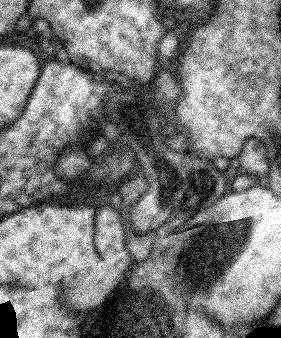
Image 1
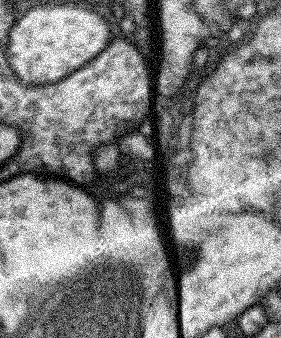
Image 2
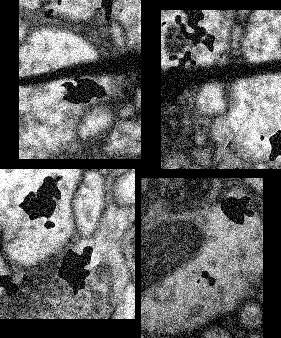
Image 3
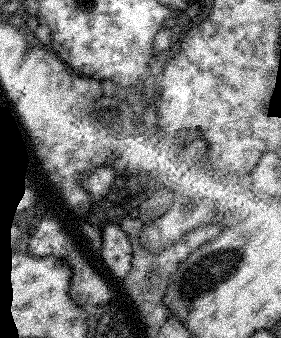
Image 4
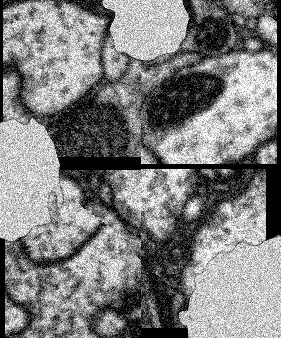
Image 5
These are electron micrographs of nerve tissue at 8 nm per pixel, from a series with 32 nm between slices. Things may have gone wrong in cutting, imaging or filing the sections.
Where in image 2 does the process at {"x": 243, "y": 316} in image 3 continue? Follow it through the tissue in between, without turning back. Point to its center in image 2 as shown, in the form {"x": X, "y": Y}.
{"x": 250, "y": 323}

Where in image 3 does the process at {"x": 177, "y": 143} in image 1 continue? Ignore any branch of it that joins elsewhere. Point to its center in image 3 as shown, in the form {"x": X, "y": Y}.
{"x": 203, "y": 157}

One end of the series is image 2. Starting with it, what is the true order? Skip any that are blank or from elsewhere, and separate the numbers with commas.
2, 4, 5, 1, 3

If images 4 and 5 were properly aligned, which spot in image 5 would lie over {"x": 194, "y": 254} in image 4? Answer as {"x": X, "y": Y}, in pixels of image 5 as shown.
{"x": 179, "y": 74}

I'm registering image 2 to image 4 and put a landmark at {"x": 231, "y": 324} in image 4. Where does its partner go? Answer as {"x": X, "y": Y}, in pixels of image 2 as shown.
{"x": 194, "y": 316}

